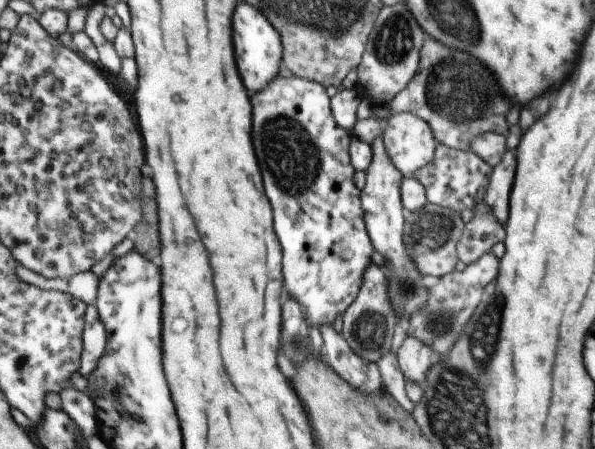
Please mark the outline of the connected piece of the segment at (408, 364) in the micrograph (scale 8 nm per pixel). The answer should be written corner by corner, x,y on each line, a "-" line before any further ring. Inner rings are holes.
407,336
397,351
397,361
406,381
413,381
423,387
427,381
427,373
434,359
433,349
423,345
423,341

